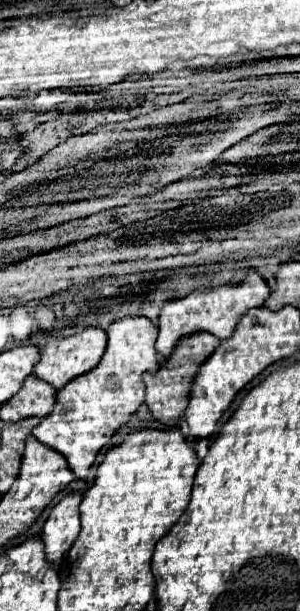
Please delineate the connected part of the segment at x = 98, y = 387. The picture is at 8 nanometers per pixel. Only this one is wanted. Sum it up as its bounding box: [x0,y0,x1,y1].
[32,318,160,480]

